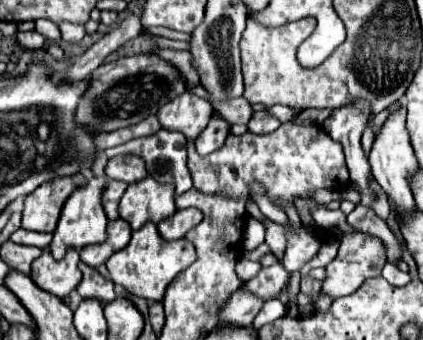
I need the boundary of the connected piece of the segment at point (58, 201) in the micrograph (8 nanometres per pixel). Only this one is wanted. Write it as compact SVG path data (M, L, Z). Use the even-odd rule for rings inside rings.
M82 173L70 177L58 177L54 181L42 183L34 193L30 193L24 201L22 227L30 231L46 231L52 233L60 219L60 209L64 207L70 193L84 185L86 179Z

